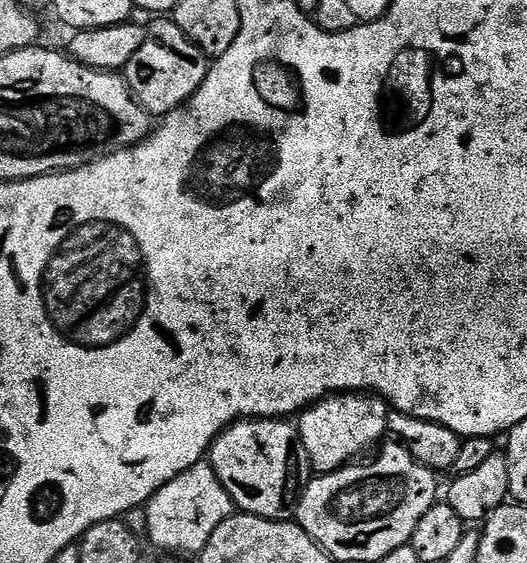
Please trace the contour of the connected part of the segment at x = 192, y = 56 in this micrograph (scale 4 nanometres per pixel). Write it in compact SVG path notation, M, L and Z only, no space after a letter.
M165 16L158 17L156 20L158 22L154 24L153 30L151 26L151 36L146 37L143 48L139 48L139 52L135 52L135 56L131 56L131 60L125 65L123 77L137 103L148 114L164 116L189 101L193 93L203 84L211 62L210 59L206 58L205 53L172 20Z

